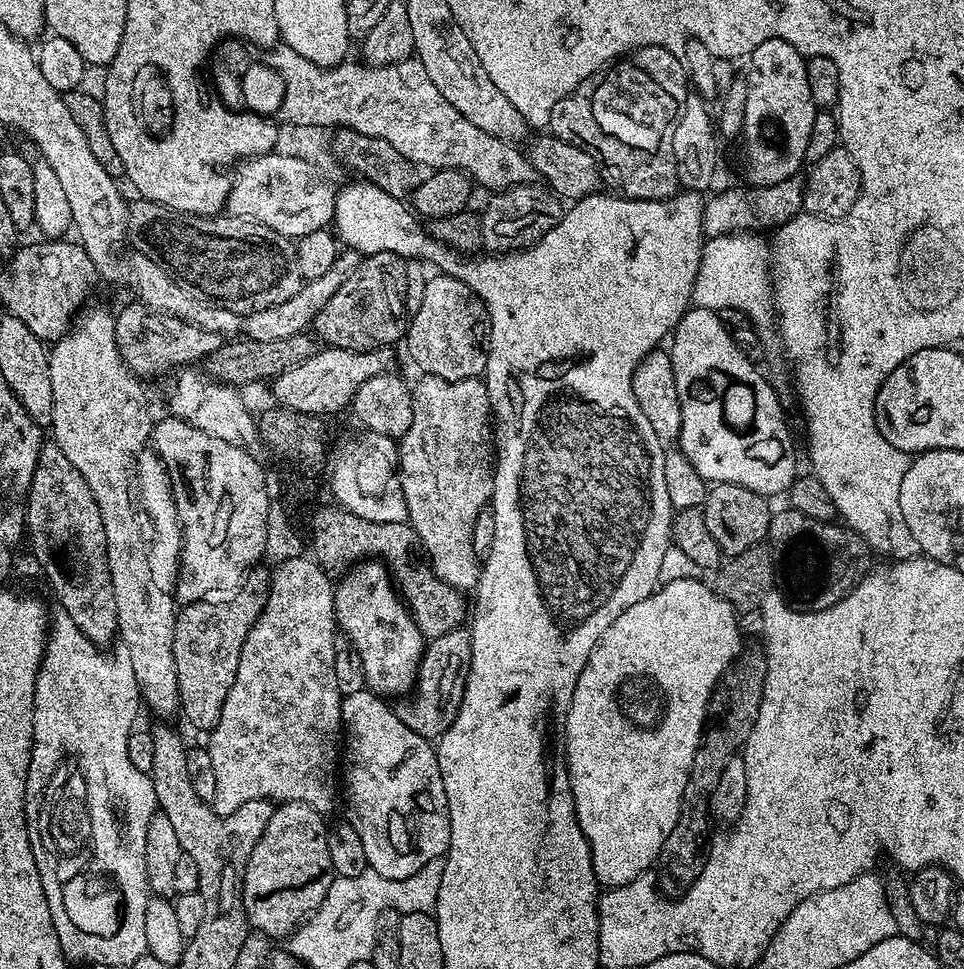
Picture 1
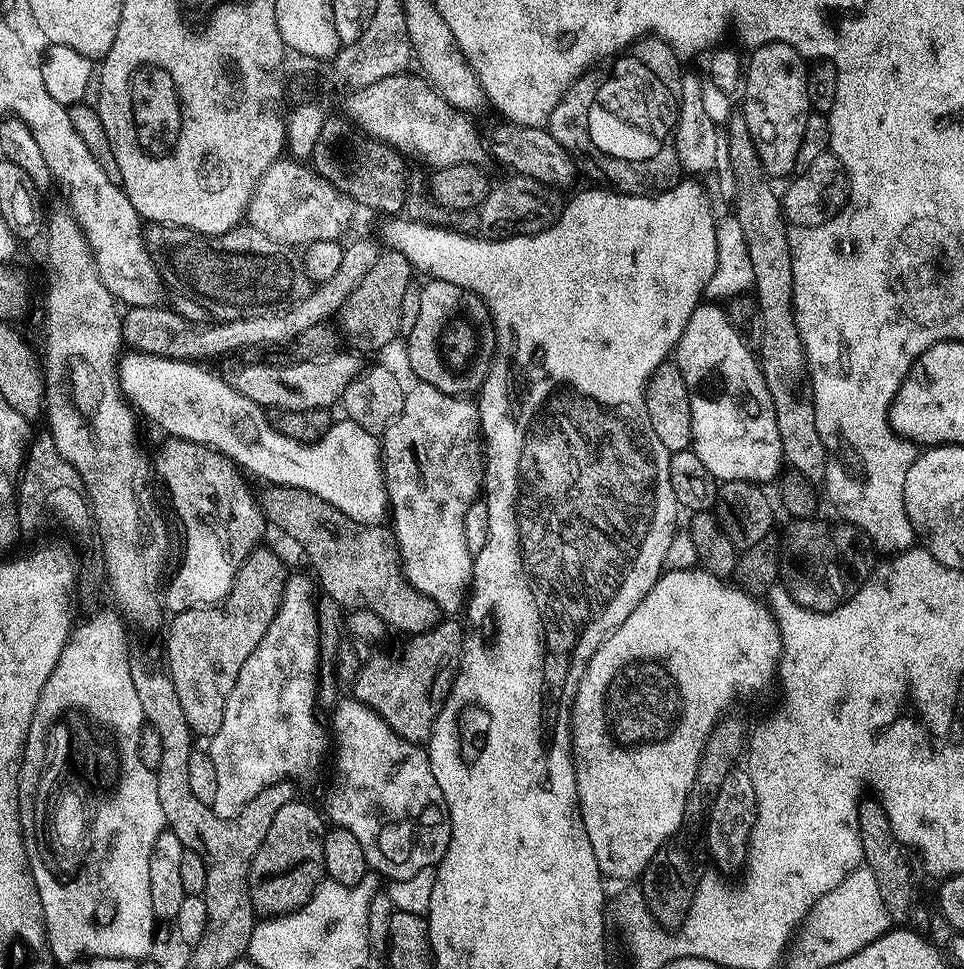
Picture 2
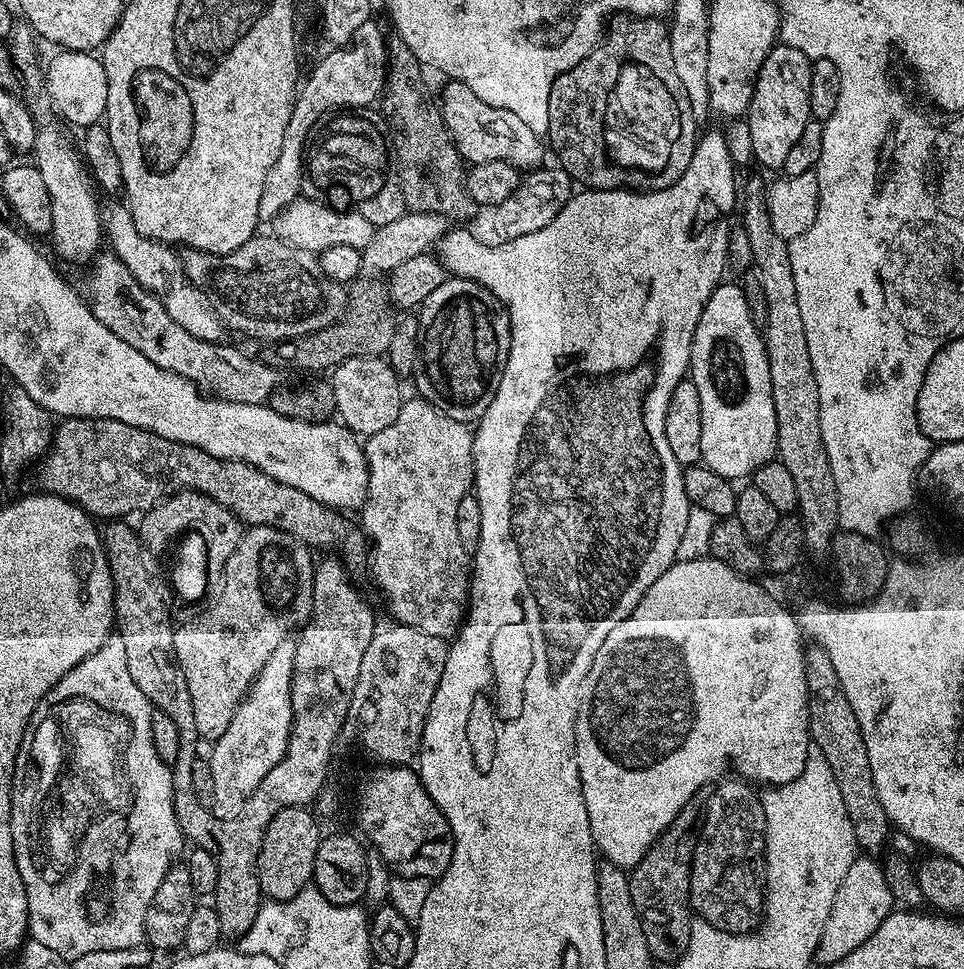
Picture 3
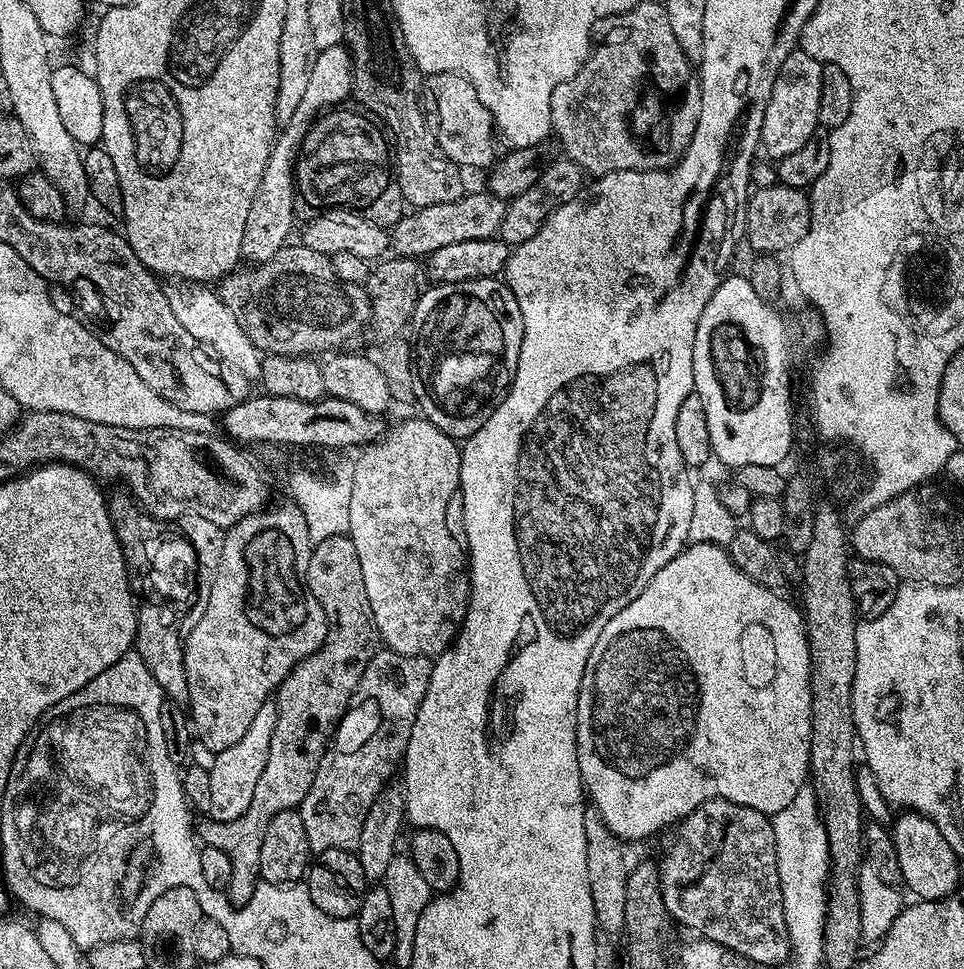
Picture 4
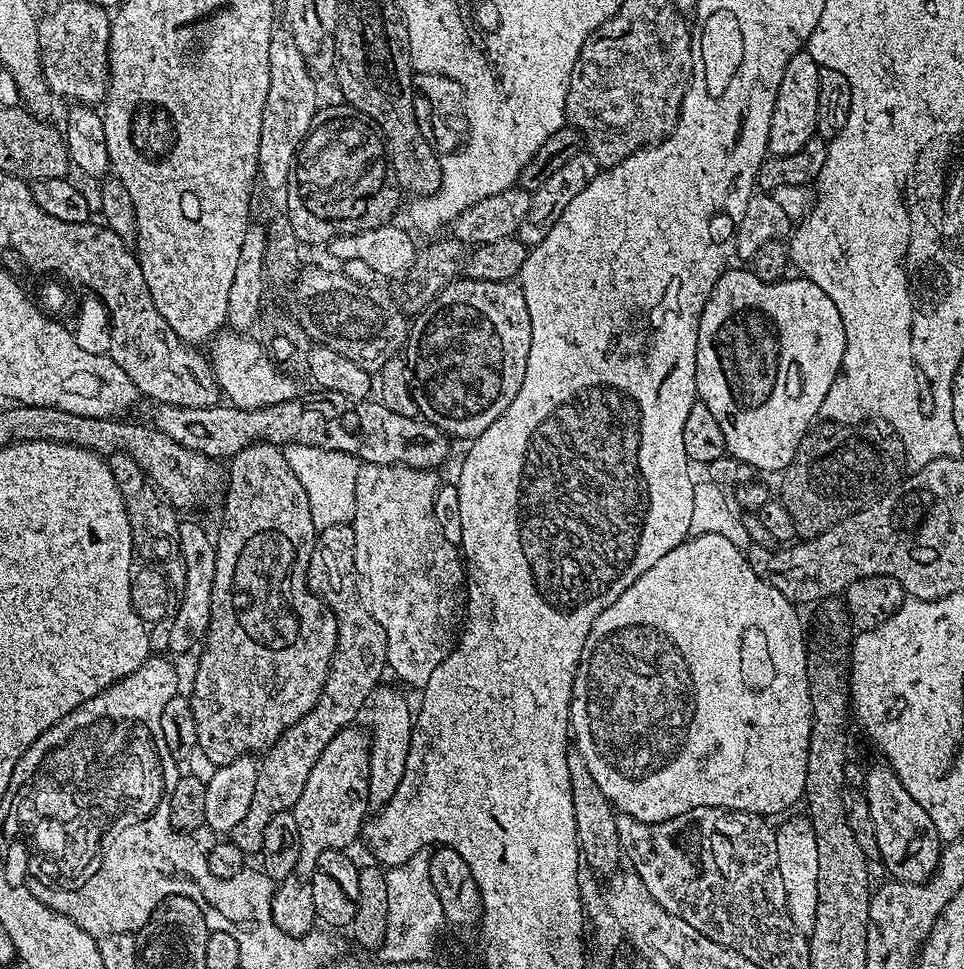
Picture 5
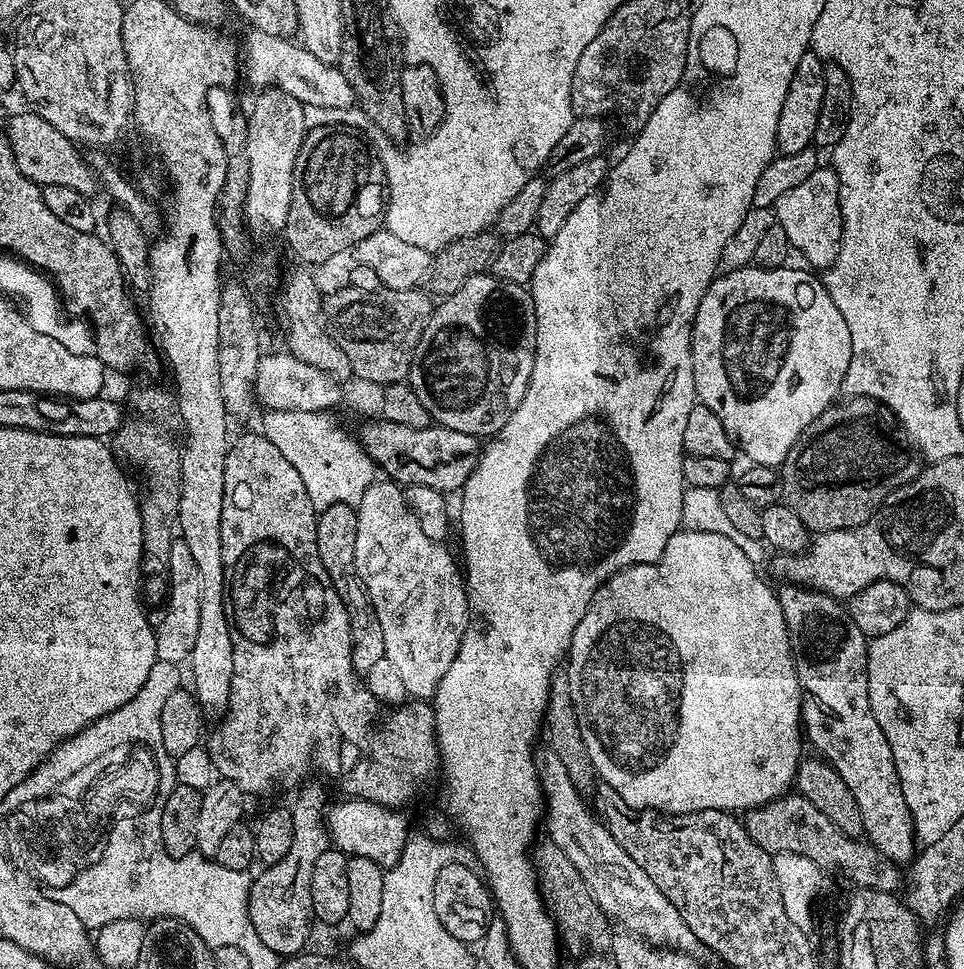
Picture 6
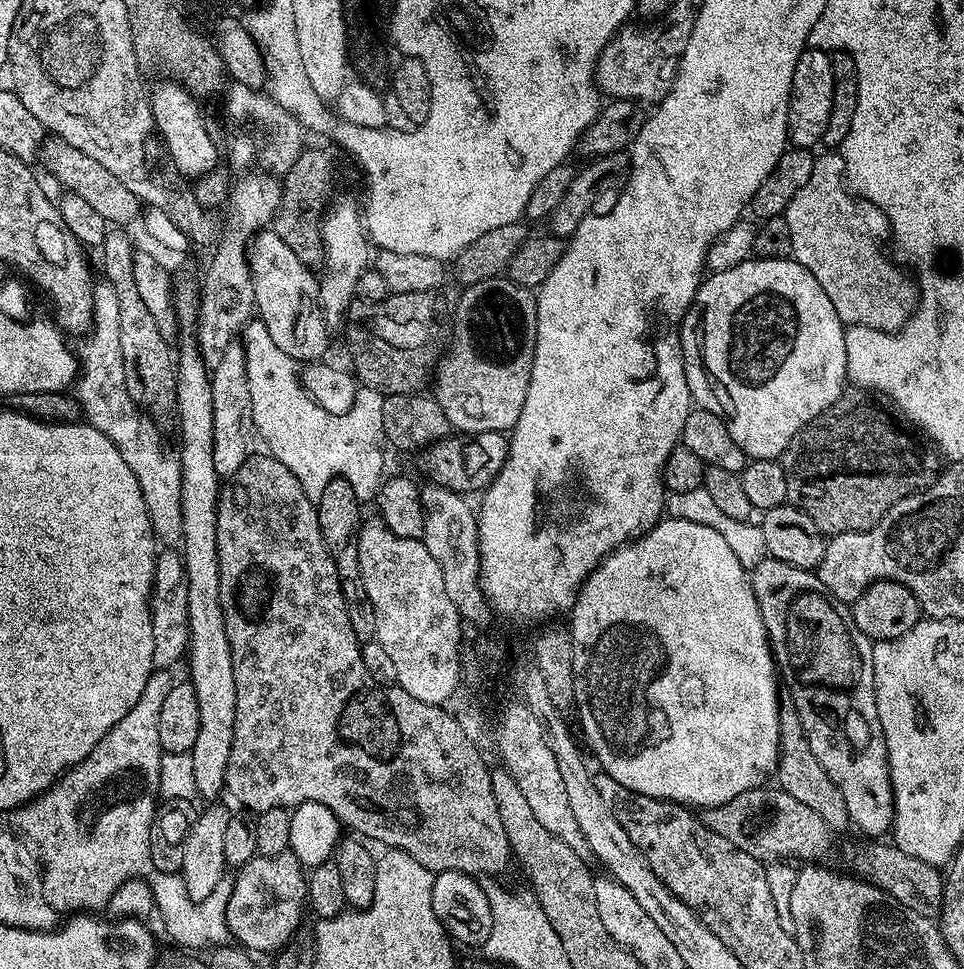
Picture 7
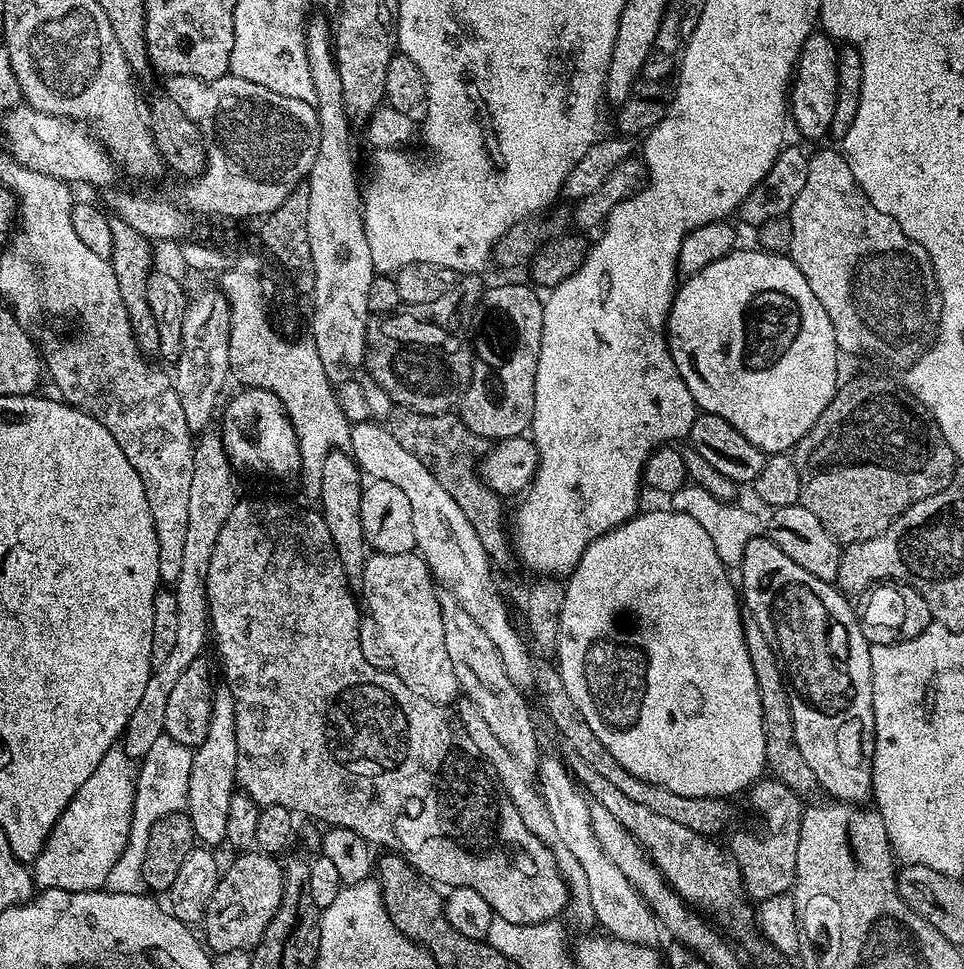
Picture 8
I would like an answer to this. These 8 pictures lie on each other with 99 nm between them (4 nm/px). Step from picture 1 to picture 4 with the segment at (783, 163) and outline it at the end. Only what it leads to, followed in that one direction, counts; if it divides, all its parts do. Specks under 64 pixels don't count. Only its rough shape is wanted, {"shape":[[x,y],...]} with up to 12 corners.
{"shape":[[799,50],[774,78],[760,148],[773,161],[817,135],[824,65]]}

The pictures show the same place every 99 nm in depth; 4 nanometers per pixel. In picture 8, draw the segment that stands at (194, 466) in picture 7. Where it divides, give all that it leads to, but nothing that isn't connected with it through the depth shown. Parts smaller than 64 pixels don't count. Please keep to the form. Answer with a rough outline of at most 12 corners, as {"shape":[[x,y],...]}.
{"shape":[[212,693],[193,751],[187,813],[197,841],[223,845],[237,791],[234,694]]}

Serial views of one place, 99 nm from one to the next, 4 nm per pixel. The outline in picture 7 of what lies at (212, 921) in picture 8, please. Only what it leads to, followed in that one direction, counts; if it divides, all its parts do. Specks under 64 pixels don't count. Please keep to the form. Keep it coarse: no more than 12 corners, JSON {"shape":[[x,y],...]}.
{"shape":[[291,850],[258,854],[232,880],[228,936],[279,953],[306,912]]}

